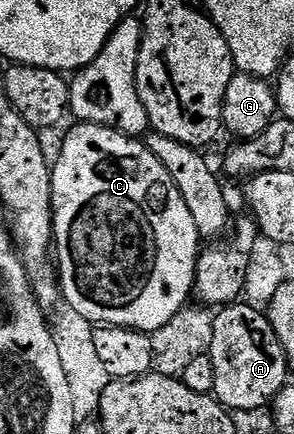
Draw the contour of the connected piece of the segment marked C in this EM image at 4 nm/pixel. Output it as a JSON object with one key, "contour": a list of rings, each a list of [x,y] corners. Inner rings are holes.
{"contour":[[[99,124],[73,125],[75,128],[62,140],[62,149],[58,152],[50,173],[50,188],[52,190],[52,206],[54,207],[54,242],[56,253],[56,275],[60,281],[60,296],[76,314],[84,314],[91,325],[109,326],[112,328],[134,328],[138,332],[153,334],[171,322],[179,311],[187,307],[186,299],[194,292],[194,276],[198,272],[198,257],[200,255],[200,237],[196,230],[196,222],[184,206],[184,198],[180,198],[180,190],[176,190],[176,182],[172,182],[172,174],[164,170],[164,166],[150,153],[149,148],[141,139],[126,136],[111,128]]]}

